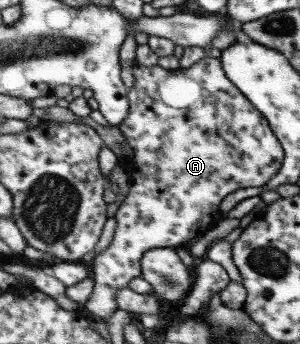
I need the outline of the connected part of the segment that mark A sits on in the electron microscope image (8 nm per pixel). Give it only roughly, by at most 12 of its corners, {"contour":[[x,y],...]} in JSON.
{"contour":[[219,59],[131,67],[136,171],[83,307],[203,237],[283,149]]}

